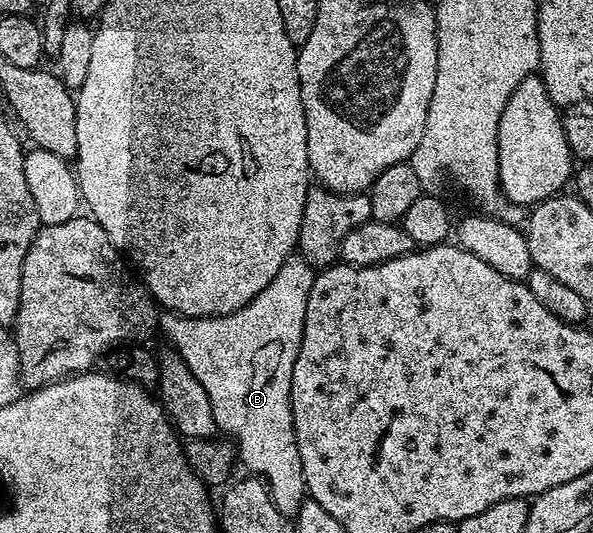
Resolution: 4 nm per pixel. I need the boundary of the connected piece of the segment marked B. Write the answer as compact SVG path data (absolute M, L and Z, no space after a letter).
M292 256L280 268L280 272L272 276L272 284L268 284L264 292L257 294L247 306L236 312L225 314L223 318L184 318L181 314L166 312L160 318L160 330L162 326L170 341L167 343L178 351L184 364L192 368L192 376L204 384L204 392L208 392L208 400L212 404L215 427L233 441L241 465L243 462L251 475L261 478L269 486L276 508L287 516L297 515L308 498L300 452L294 439L290 389L292 368L302 343L308 292L312 292L315 273L315 267L309 266L302 257Z

